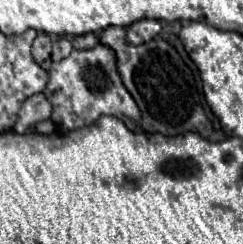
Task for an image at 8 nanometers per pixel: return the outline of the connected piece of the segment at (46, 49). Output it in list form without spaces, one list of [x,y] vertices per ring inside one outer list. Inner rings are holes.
[[[38,33],[38,37],[34,39],[34,45],[32,45],[32,57],[36,59],[36,63],[42,63],[42,61],[50,59],[50,51],[52,51],[50,35]]]

